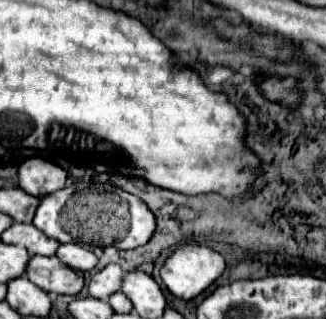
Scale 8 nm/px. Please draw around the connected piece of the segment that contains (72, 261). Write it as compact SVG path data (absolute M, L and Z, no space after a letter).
M65 243L65 245L59 245L57 253L55 253L65 265L77 269L77 271L89 271L97 265L97 257L87 251L85 247L77 245L77 243Z

